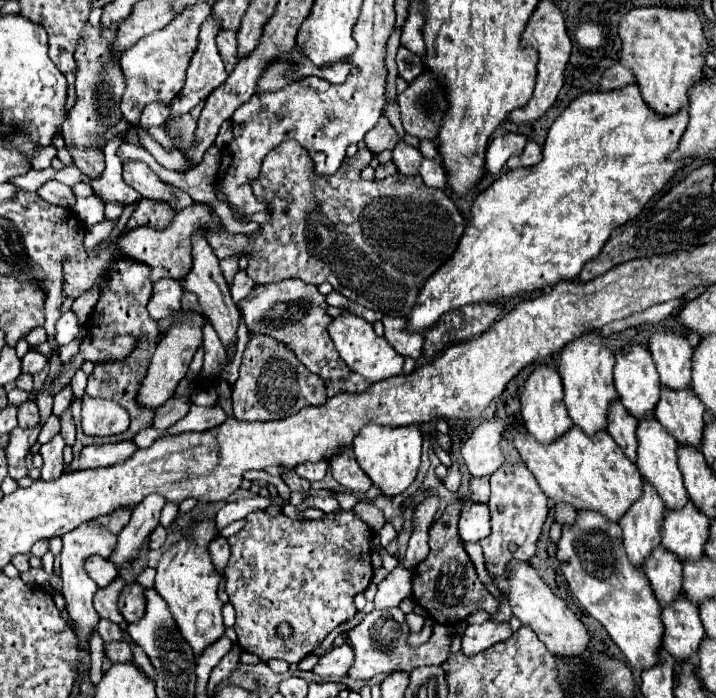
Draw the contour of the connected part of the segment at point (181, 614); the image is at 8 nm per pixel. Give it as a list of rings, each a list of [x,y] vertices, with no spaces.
[[[215,520],[195,522],[179,542],[175,542],[169,550],[163,552],[157,564],[155,590],[161,592],[161,596],[169,604],[169,610],[181,634],[185,636],[185,640],[189,642],[195,654],[205,650],[225,632],[223,616],[221,616],[223,602],[217,598],[217,586],[221,578],[209,558],[209,542],[215,538],[217,538]]]

